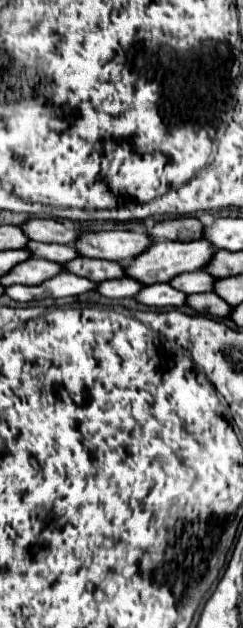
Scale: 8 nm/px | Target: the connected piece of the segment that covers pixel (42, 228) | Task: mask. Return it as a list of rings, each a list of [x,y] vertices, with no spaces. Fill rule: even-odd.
[[[30,219],[22,227],[24,227],[24,233],[32,241],[40,241],[40,243],[66,243],[66,245],[72,245],[82,235],[78,229],[66,227],[64,223],[60,223],[56,219]]]

